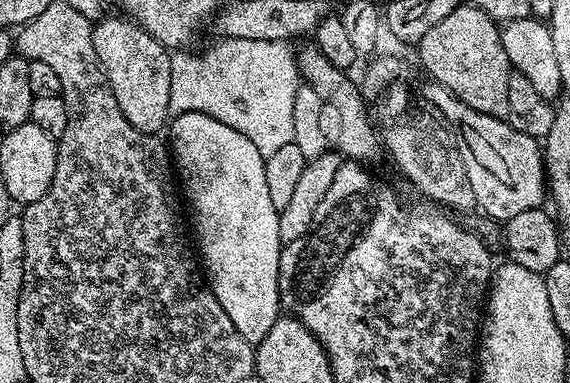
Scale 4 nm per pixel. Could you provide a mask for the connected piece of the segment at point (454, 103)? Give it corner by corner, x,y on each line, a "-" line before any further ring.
430,82
425,95
429,103
457,130
456,149
467,169
467,181
471,181
473,202
482,207
493,219
504,221
515,213
540,208
547,199
545,165
538,140
511,129
504,119
471,109
463,101
451,95
442,83

